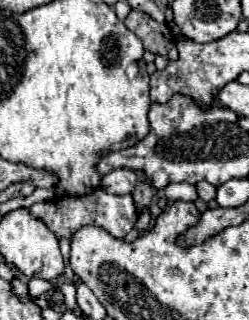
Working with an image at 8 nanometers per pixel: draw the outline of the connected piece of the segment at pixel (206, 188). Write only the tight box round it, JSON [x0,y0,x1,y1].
[196,180,216,202]

